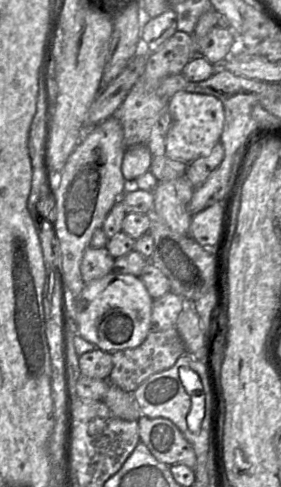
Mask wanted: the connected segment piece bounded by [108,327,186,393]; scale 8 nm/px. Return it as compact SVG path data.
M176 327L159 332L150 331L139 346L111 353L113 368L108 381L125 392L132 393L149 376L171 368L185 352L185 345Z

